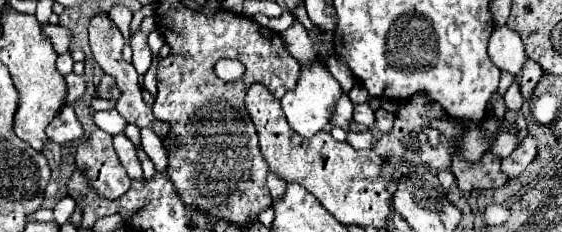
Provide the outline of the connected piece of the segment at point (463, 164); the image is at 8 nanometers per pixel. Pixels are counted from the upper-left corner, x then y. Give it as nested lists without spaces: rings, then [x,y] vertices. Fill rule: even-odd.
[[[487,150],[477,162],[467,162],[463,156],[453,154],[451,172],[455,174],[457,186],[463,192],[501,188],[509,182],[509,176],[501,172],[501,156],[495,156],[491,150]]]

